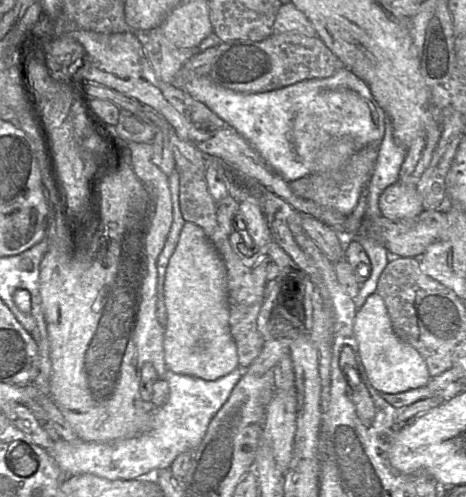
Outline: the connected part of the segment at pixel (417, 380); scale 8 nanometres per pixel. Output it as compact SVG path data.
M374 292L356 311L354 334L367 377L379 393L396 394L427 385L431 376L424 358L394 332L383 298Z

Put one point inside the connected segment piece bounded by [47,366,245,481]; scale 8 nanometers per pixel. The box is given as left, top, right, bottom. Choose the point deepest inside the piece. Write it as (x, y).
(180, 425)

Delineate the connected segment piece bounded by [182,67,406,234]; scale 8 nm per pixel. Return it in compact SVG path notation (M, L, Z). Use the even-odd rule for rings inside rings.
M346 67L341 68L329 77L305 79L288 86L259 93L235 92L216 84L208 75L201 75L192 79L182 89L240 133L261 157L288 182L318 171L319 153L334 140L347 139L352 143L354 152L368 145L378 145L378 158L372 174L359 195L354 213L346 220L346 232L342 233L353 234L358 231L363 223L364 216L365 220L371 223L381 215L378 206L379 197L386 187L398 180L400 167L405 159L406 148L395 140L386 113L376 102L369 86Z

